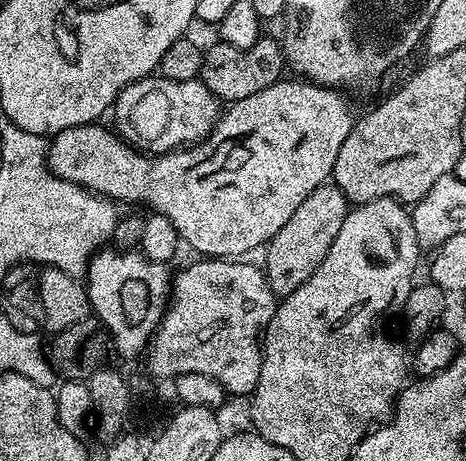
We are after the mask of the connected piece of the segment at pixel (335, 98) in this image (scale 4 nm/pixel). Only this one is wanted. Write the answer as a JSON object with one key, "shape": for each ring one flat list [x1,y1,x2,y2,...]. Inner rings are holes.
{"shape":[[282,80,263,88,263,92,255,92,255,96,247,96,247,100,230,102,224,107,223,113,218,117,213,130,206,138,193,145,169,151,168,154,150,156,123,141,112,129,104,130,101,124,90,124,87,126,76,126,75,128,63,128,63,132,52,135,47,142,47,161,49,170,63,180,71,184,79,184,85,190,91,190,94,194,104,194,105,197,113,199,114,203,121,202,142,202,154,214,167,216,171,224,177,230,177,237,182,243,185,242,193,250,198,250,198,255,205,258,223,258,226,260,237,260,242,256,249,256,252,250,260,251,274,236,291,220,295,208,315,192,315,188,326,185,330,181,333,169,335,168,335,156,339,156,339,148,343,148,343,140,351,132,355,121,355,113,349,107,349,102,344,93,336,88,328,86,315,86,311,82,296,80,288,82]]}

